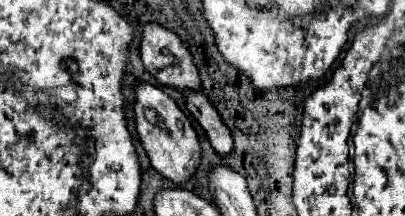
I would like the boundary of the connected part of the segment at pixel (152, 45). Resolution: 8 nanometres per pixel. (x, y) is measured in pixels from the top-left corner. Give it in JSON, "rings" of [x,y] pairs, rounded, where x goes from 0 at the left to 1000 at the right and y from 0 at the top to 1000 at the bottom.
{"rings":[[[358,106],[348,125],[348,190],[343,190],[343,245],[358,319],[402,394],[432,403],[432,412],[496,412],[491,338],[477,292],[477,264],[462,227],[462,208],[417,134],[398,125],[393,106]]]}

